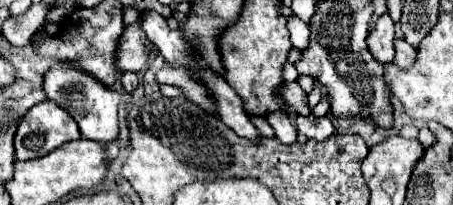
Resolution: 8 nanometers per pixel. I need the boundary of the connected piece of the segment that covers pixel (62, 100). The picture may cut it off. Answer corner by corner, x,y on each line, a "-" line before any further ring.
59,61
53,63
49,73
43,77
43,91
49,101
57,103
61,109
71,113
71,117
77,121
79,131
85,139
95,139
99,143
109,143
117,139
119,125
117,125
117,109
119,103
129,102
131,95
111,91
107,85
97,81
91,73
83,71
81,67
73,65
71,61

